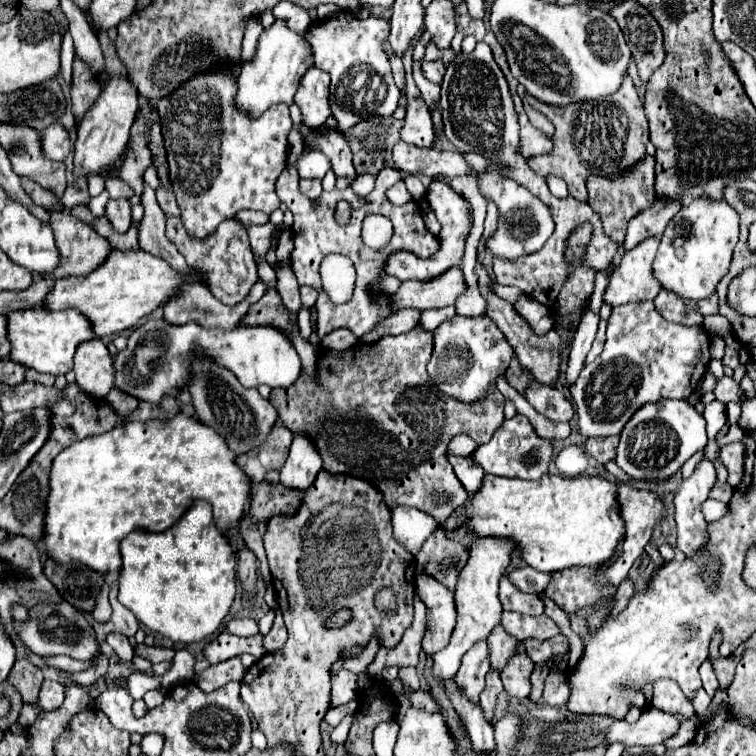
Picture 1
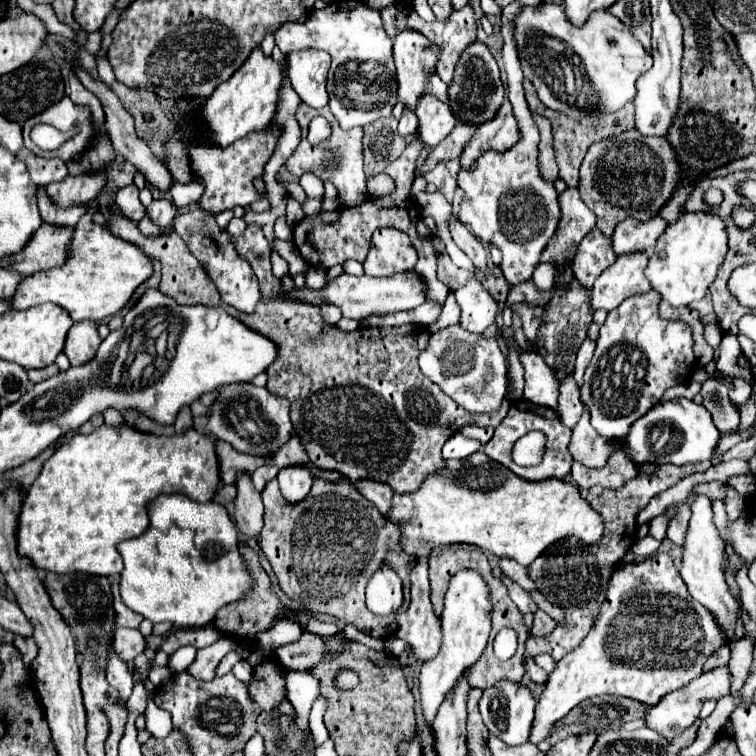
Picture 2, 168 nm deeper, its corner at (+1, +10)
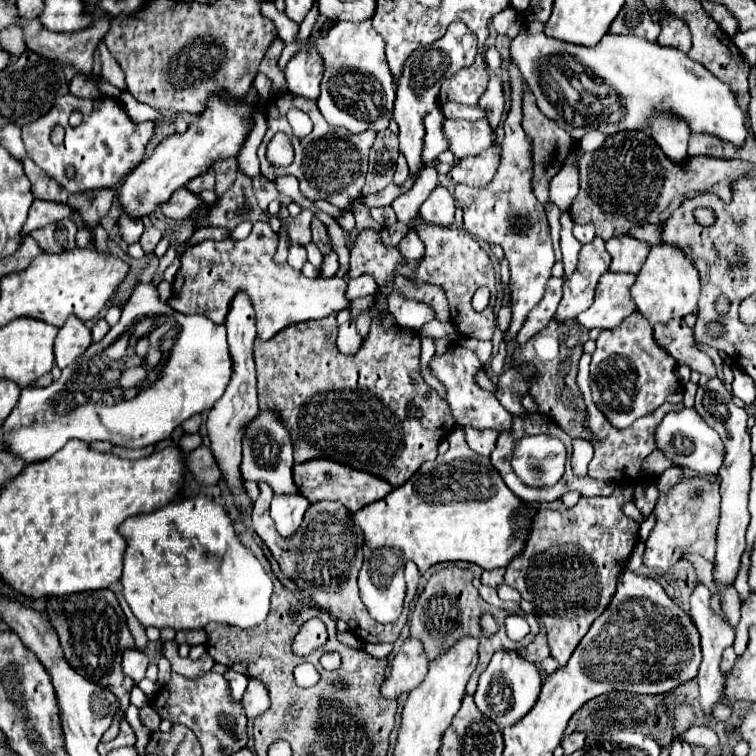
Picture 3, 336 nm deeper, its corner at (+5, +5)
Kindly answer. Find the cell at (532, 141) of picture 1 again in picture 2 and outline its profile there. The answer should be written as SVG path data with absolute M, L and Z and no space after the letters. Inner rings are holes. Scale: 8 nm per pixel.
M505 98L501 108L497 110L495 118L479 126L477 134L473 136L473 140L465 148L459 164L461 164L461 168L471 170L475 166L477 158L483 156L485 152L489 152L489 150L505 152L517 140L519 140L519 126L517 126L517 120L515 120L515 116L511 112L511 104Z

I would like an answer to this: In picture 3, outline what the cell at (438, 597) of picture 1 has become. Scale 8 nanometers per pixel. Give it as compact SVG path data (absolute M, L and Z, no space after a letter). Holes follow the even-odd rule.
M407 635L403 639L401 651L391 661L391 673L385 679L385 685L381 687L383 695L399 699L401 693L409 693L425 679L427 667L429 667L429 657L423 649L423 643Z

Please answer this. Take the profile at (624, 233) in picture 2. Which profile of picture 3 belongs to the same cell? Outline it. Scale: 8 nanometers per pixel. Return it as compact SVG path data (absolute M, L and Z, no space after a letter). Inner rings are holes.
M619 235L605 241L605 247L611 255L611 271L625 271L625 273L639 273L643 267L651 245L639 241L631 235Z

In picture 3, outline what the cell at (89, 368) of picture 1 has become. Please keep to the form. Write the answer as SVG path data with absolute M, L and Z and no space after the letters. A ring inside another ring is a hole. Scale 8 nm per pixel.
M67 319L55 339L55 361L61 369L71 365L91 345L91 331L77 319Z

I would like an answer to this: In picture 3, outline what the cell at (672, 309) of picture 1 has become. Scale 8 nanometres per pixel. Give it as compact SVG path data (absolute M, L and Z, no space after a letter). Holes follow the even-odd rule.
M671 319L669 323L655 323L655 339L661 347L665 347L679 365L689 365L693 371L699 371L701 375L715 377L716 367L709 355L705 355L695 345L693 329L683 319Z

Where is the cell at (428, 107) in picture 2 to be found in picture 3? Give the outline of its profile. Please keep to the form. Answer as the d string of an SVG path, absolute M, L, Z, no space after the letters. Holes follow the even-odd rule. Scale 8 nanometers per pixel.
M487 119L479 121L443 121L443 135L449 141L449 151L463 159L469 155L479 155L493 141L493 131L489 129Z

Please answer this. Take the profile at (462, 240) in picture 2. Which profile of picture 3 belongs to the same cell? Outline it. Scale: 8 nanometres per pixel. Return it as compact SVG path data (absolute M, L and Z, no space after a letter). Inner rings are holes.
M437 187L437 189L427 197L427 201L421 205L415 223L417 223L417 225L425 223L425 225L451 227L453 215L455 215L453 195L451 195L447 189Z

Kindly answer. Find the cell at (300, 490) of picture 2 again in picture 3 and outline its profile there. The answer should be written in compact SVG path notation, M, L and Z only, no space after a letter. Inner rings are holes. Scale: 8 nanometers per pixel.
M275 495L271 501L271 517L283 537L293 535L301 525L309 501L303 495Z

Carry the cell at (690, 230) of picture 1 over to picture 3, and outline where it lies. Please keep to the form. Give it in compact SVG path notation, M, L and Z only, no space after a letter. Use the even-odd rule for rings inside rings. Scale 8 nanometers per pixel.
M659 243L651 247L645 265L641 267L637 281L631 287L635 309L651 323L667 323L669 319L685 317L697 307L699 293L701 293L699 271L679 245L669 243Z

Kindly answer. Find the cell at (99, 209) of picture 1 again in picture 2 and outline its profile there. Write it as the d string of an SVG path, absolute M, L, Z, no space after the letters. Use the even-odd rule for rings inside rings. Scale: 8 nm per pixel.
M89 210L77 224L73 238L67 248L67 260L63 266L41 270L37 274L25 276L17 292L11 298L11 310L27 310L37 304L57 304L69 312L73 322L91 320L101 322L119 312L135 288L153 274L153 264L145 252L141 252L131 242L109 234L105 226L93 224L91 216L95 210Z

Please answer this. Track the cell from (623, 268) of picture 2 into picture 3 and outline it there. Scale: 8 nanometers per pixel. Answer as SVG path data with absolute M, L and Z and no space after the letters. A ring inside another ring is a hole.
M607 271L597 283L593 305L587 311L579 313L577 321L587 329L617 327L629 313L635 311L631 299L633 283L635 283L633 273Z

